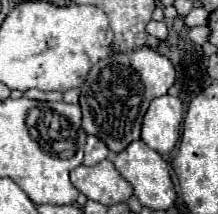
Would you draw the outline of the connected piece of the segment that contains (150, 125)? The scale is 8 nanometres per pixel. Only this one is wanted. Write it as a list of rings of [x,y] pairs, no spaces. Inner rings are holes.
[[[160,96],[150,102],[142,122],[142,140],[156,152],[168,154],[180,138],[184,106],[178,96]]]

